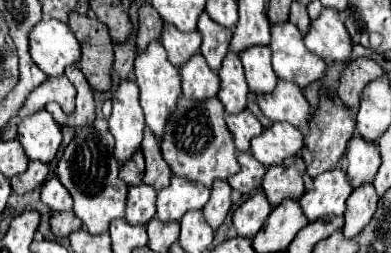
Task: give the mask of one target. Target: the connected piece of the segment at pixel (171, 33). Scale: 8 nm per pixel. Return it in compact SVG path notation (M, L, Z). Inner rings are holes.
M164 25L160 43L164 45L170 63L180 69L192 55L200 53L202 37L196 31L194 33L182 33L172 25Z

